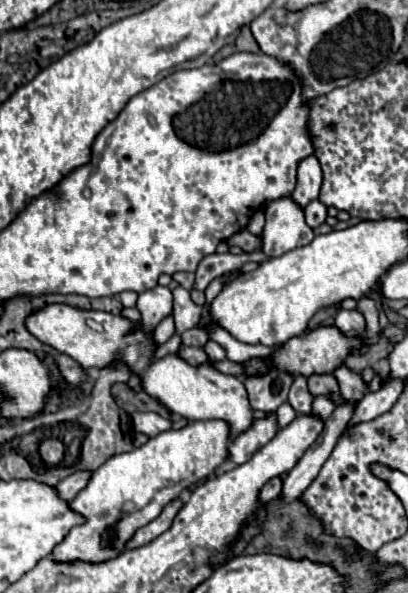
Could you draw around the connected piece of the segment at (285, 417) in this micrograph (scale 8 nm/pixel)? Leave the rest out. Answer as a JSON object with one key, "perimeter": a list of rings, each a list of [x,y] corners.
{"perimeter":[[[283,402],[283,404],[277,408],[277,422],[279,422],[281,428],[287,426],[295,416],[297,416],[297,412],[291,408],[289,402]]]}

